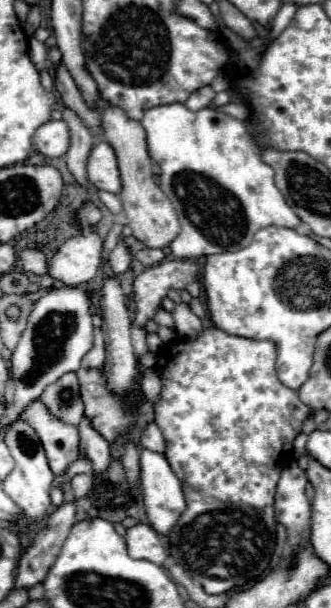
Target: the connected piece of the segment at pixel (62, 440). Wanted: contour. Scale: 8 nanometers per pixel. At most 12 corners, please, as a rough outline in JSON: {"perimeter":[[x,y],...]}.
{"perimeter":[[38,400],[22,412],[56,476],[78,460],[76,426],[50,418]]}

